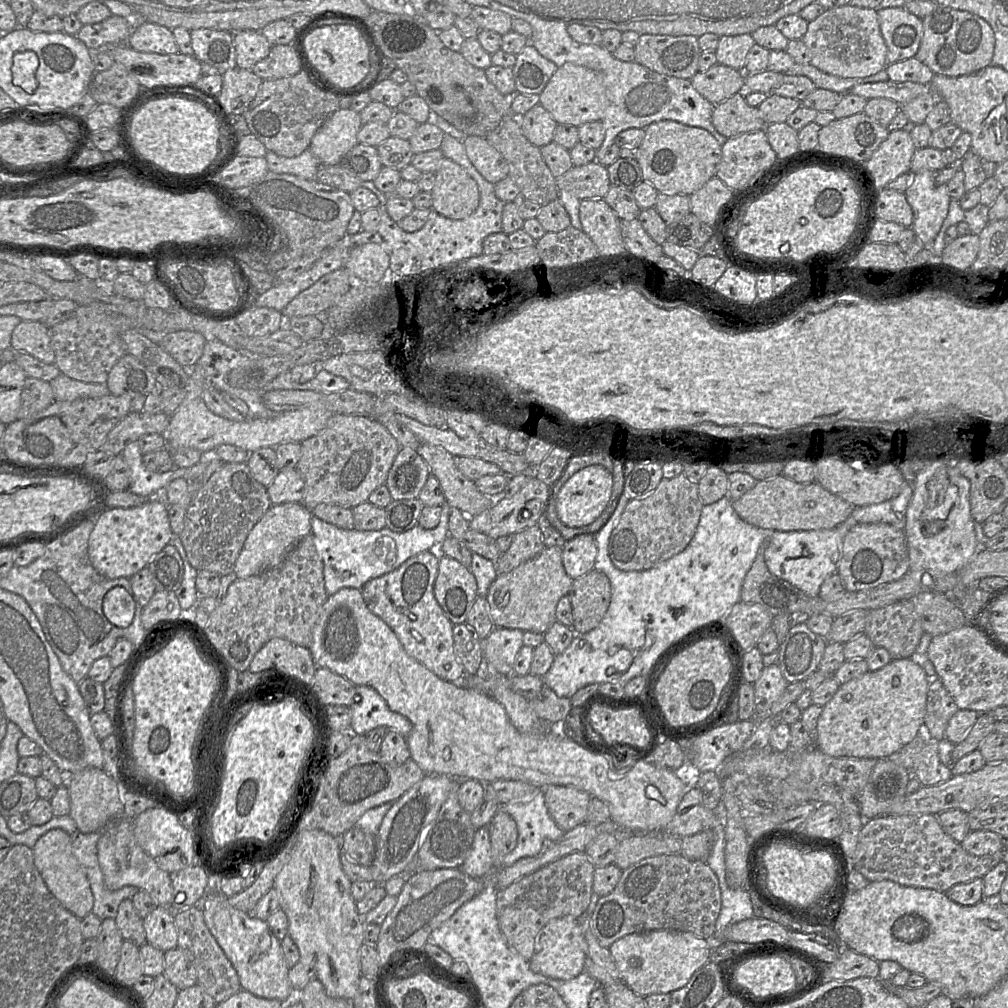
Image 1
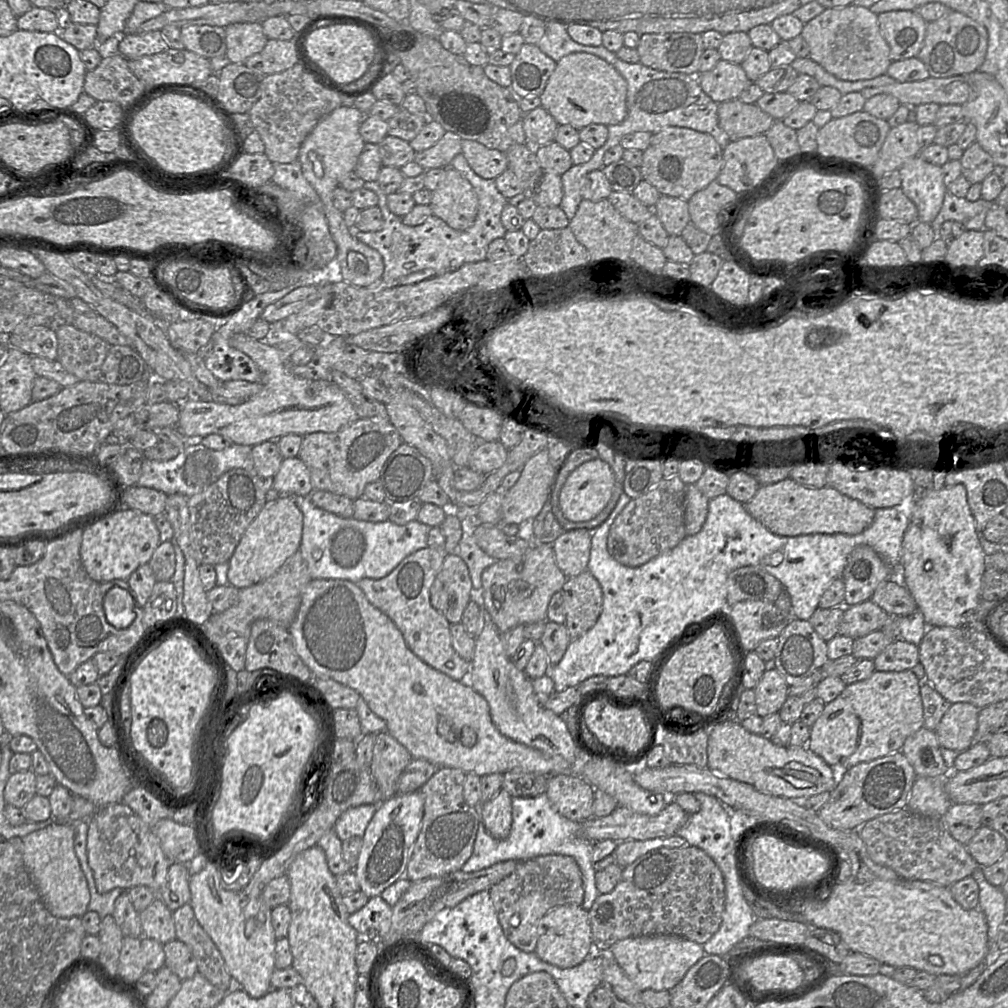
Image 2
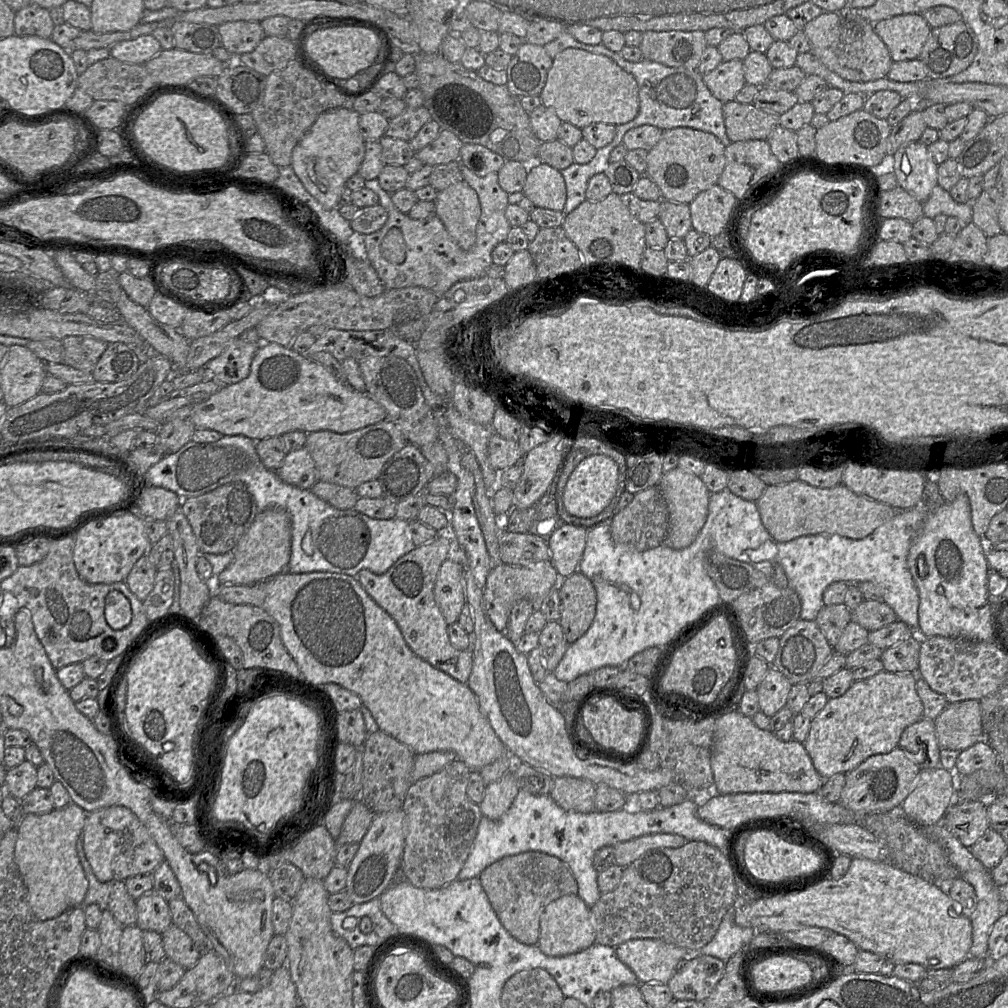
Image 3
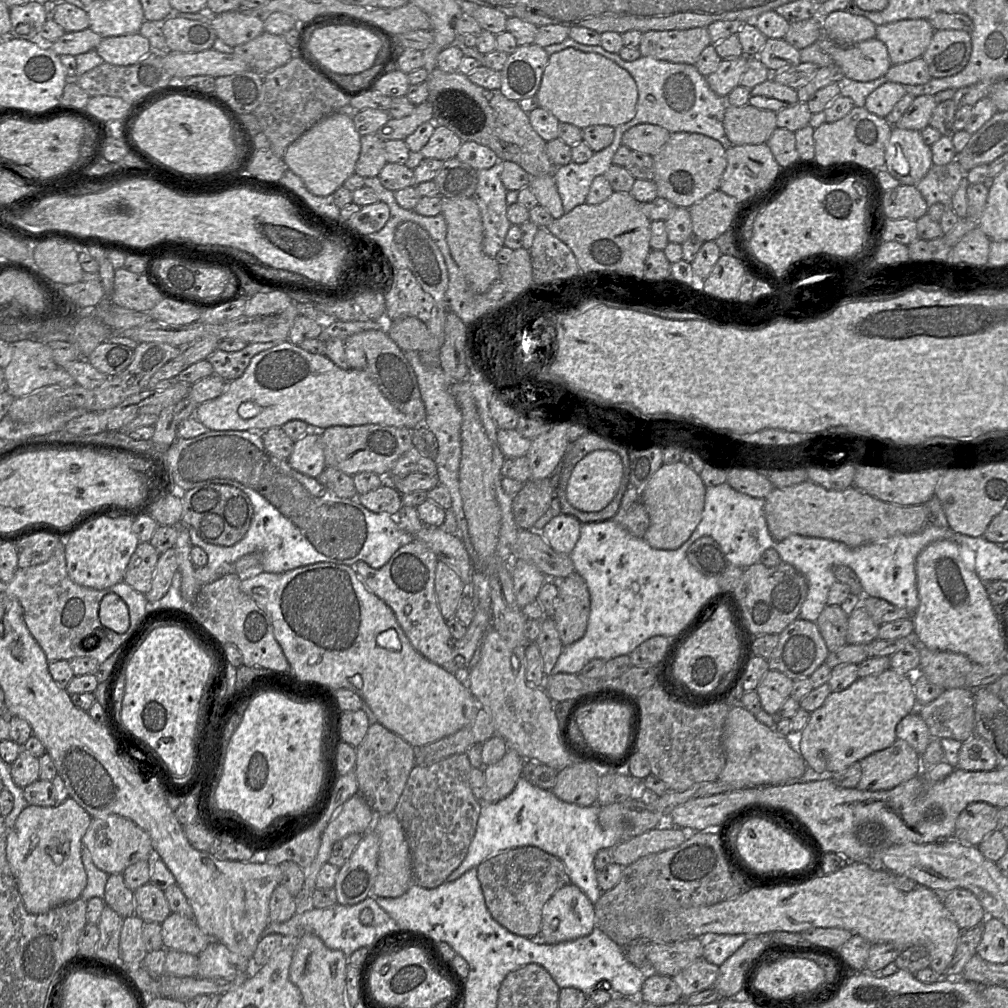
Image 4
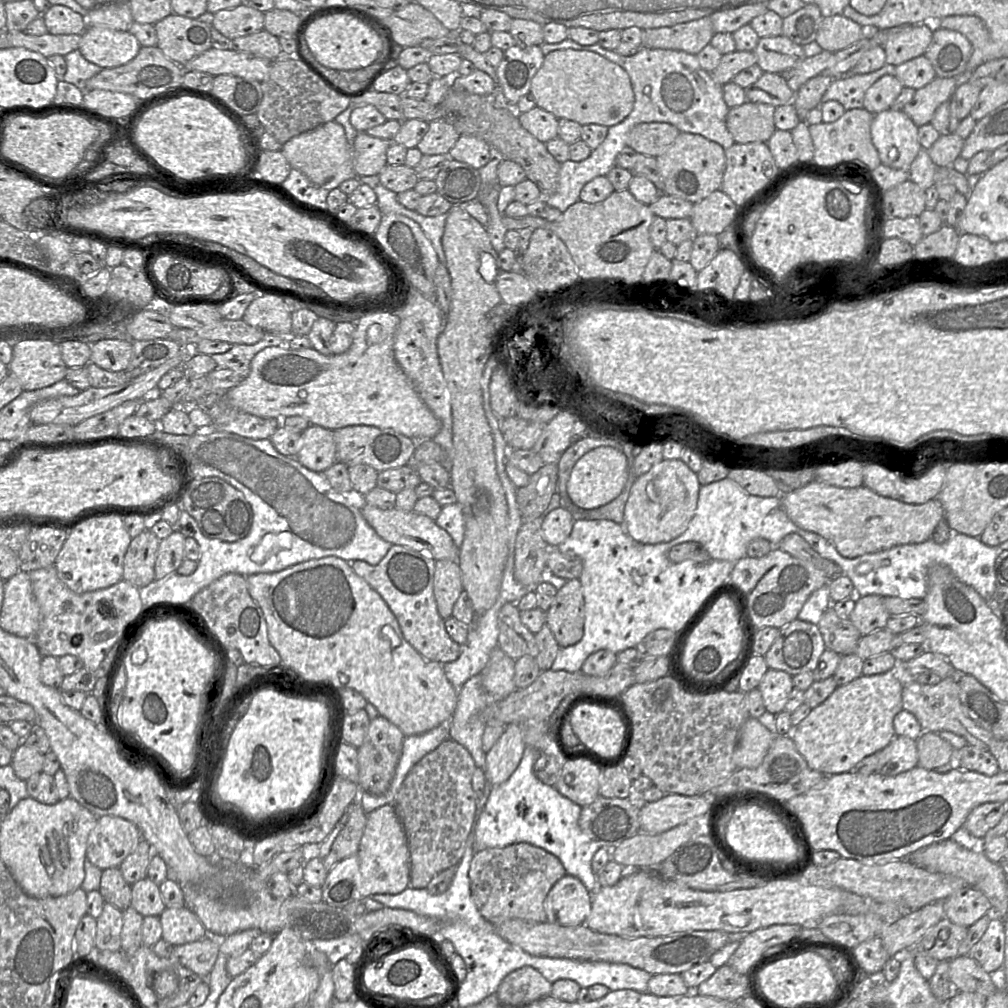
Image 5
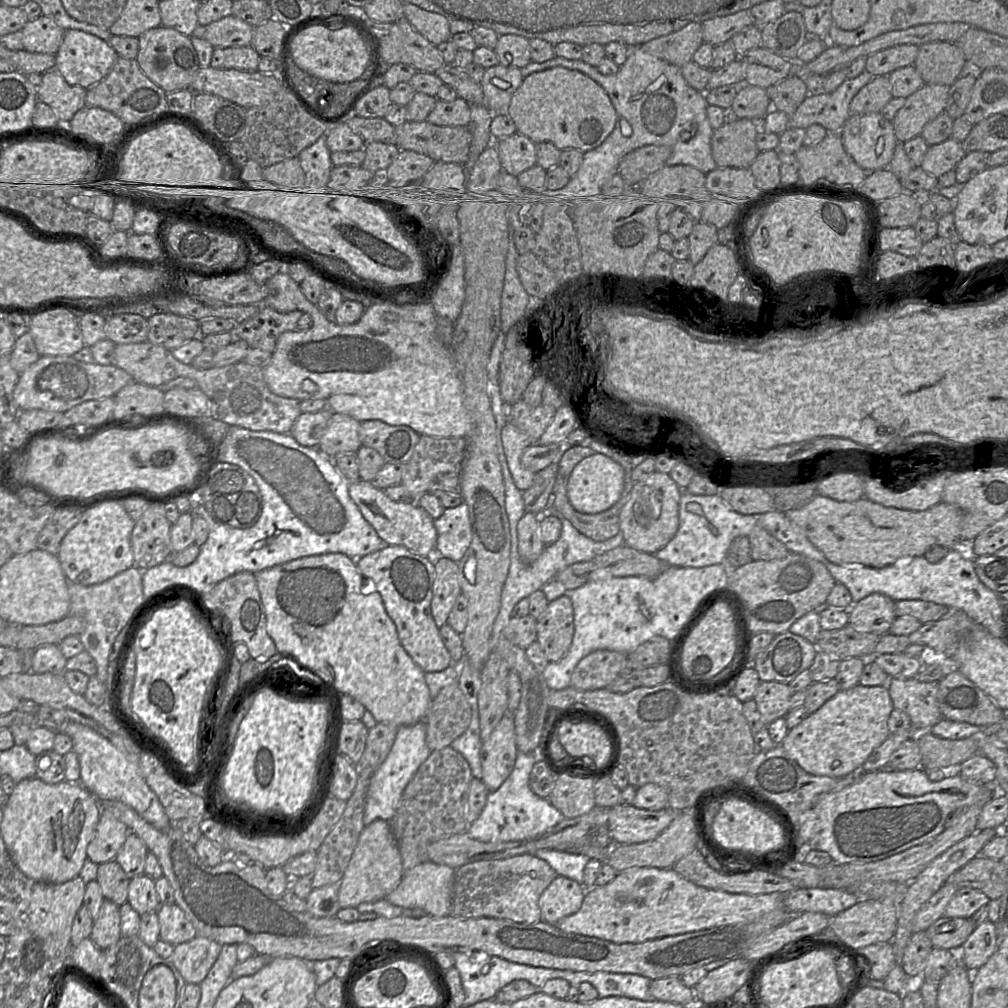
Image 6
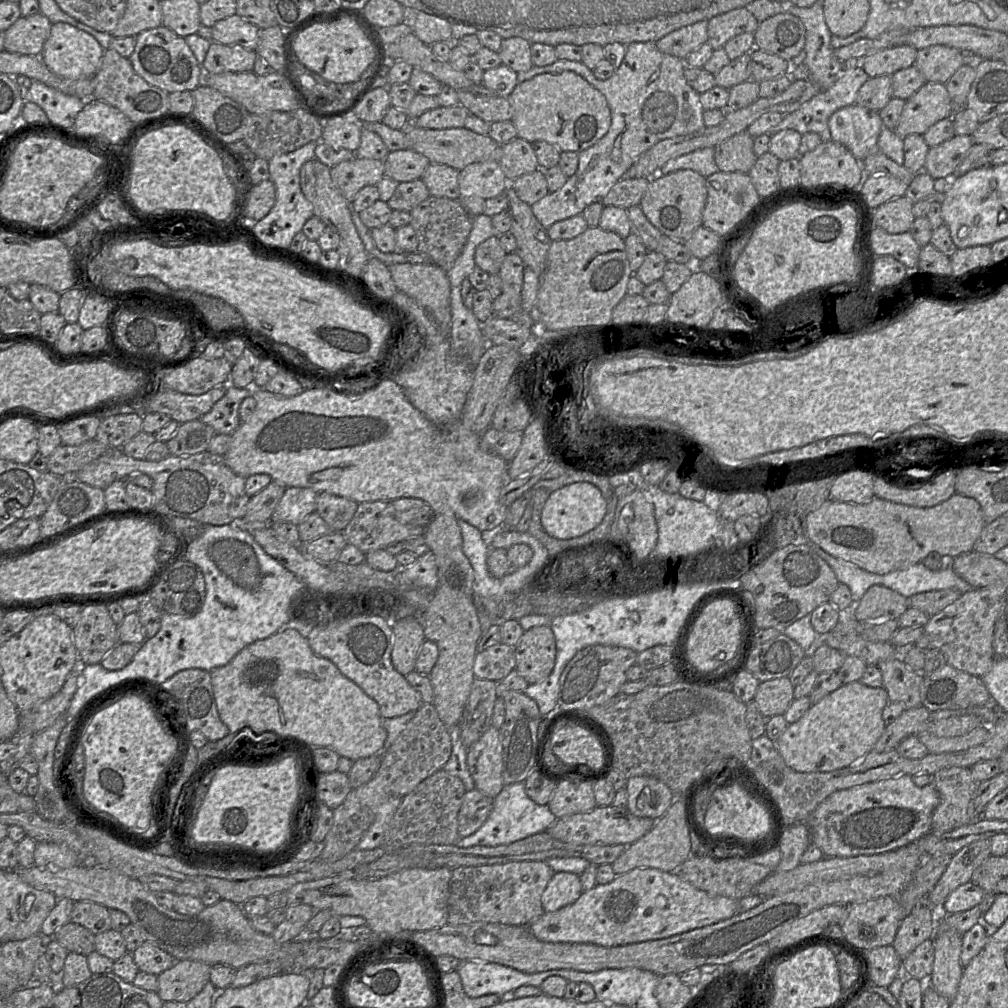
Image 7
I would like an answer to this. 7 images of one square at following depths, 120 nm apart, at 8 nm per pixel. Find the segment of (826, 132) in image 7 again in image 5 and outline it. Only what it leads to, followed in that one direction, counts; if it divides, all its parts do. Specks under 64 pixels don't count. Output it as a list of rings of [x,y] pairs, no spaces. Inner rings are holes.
[[[894,66],[882,68],[867,74],[841,75],[831,82],[822,97],[822,102],[837,101],[846,111],[863,107],[863,100],[868,88],[877,80],[894,74]]]

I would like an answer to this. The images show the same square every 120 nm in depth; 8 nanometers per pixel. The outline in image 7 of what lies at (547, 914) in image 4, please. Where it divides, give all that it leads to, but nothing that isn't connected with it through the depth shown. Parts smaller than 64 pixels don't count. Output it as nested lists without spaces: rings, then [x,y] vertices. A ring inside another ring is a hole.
[[[556,872],[547,884],[541,903],[544,912],[554,912],[574,903],[582,894],[580,877],[570,872]]]

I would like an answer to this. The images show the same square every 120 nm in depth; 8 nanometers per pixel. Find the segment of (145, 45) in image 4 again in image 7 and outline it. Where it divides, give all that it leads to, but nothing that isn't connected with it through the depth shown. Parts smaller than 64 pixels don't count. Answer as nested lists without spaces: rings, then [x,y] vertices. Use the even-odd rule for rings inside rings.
[[[67,23],[52,24],[44,43],[40,59],[55,75],[68,80],[90,79],[100,67],[104,49],[88,33]]]

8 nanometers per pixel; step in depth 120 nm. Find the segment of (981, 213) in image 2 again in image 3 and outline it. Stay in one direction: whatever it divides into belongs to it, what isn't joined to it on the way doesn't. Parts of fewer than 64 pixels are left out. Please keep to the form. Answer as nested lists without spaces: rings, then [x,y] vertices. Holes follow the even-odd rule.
[[[936,185],[927,201],[923,203],[923,215],[933,219],[939,214],[955,217],[966,224],[971,222],[972,203],[957,203],[948,191]]]

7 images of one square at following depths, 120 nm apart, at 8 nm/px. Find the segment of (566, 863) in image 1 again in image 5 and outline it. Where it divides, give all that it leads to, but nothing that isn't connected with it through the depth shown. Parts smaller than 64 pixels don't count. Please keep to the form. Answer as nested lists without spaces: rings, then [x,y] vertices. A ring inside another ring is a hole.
[[[528,843],[476,852],[468,873],[472,900],[491,924],[509,919],[546,922],[544,900],[553,885],[565,875],[565,868],[556,856]]]

